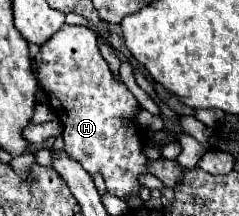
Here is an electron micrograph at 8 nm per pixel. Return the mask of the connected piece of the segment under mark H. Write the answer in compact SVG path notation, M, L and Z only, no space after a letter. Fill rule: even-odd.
M62 25L62 29L52 35L48 43L44 43L36 55L36 71L38 81L42 89L48 95L48 103L58 115L62 123L62 139L66 143L66 153L80 161L80 165L90 173L102 173L106 181L106 189L110 195L116 195L120 199L138 197L142 185L138 181L140 175L148 175L150 159L142 151L142 127L136 123L136 117L140 115L142 107L136 101L136 97L130 93L130 89L112 73L108 61L102 57L96 35L82 25Z

